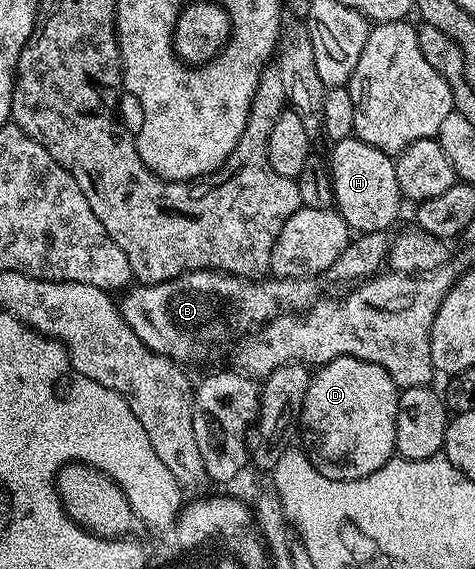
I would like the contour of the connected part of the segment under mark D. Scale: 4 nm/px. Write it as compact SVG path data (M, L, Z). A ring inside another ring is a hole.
M337 357L313 370L304 395L300 425L306 428L314 468L333 481L355 481L380 471L396 453L399 388L376 363Z

